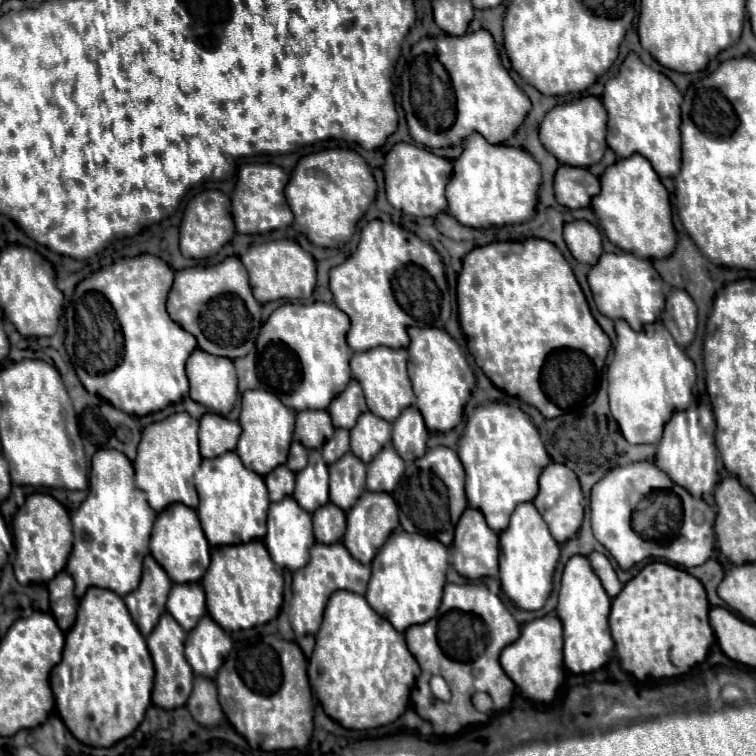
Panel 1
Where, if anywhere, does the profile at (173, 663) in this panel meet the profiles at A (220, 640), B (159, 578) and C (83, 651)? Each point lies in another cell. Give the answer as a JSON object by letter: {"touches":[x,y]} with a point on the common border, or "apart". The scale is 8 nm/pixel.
{"A":{"touches":[185,656]},"B":{"touches":[155,625]},"C":{"touches":[154,669]}}

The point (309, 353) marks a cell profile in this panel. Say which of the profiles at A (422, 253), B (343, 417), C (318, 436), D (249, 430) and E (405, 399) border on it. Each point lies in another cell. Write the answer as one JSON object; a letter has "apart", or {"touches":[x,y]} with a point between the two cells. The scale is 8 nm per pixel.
{"A":{"touches":[349,325]},"B":{"touches":[339,393]},"C":{"touches":[311,408]},"D":{"touches":[279,399]},"E":{"touches":[350,366]}}

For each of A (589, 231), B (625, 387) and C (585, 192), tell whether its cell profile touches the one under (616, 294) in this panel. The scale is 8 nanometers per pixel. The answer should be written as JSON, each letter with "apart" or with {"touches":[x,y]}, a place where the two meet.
{"A":{"touches":[596,260]},"B":{"touches":[632,328]},"C":"apart"}

